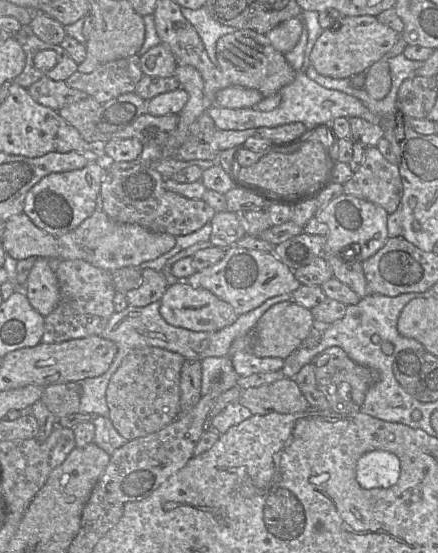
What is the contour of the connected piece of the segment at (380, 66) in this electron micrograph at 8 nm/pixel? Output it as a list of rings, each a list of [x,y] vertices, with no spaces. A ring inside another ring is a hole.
[[[400,35],[394,46],[366,70],[365,90],[372,98],[381,100],[388,95],[392,85],[389,60],[402,54],[406,47],[407,43]]]

